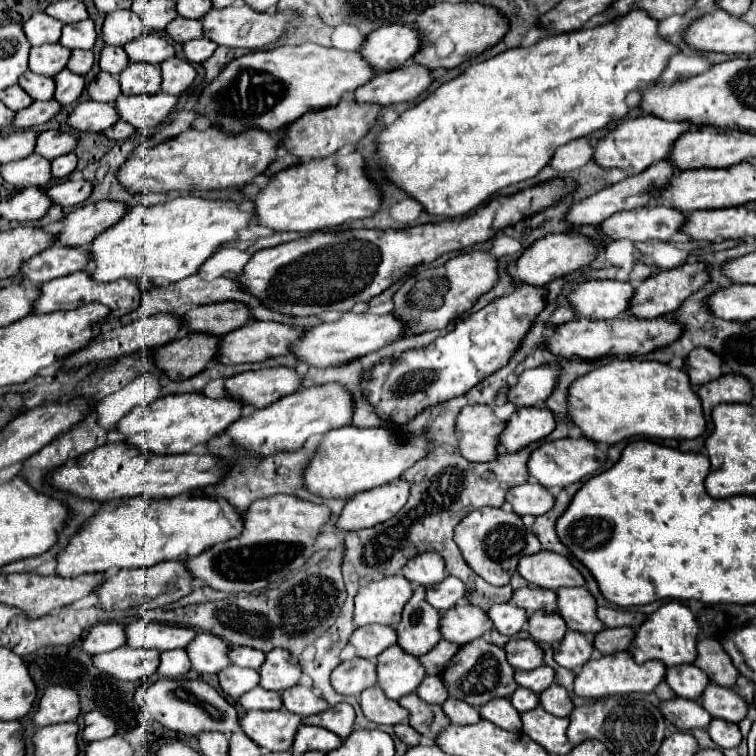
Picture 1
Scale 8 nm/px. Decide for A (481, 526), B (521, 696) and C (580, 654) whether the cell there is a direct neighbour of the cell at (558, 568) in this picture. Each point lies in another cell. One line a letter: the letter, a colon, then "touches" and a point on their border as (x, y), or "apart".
A: touches (525, 555)
B: apart
C: apart

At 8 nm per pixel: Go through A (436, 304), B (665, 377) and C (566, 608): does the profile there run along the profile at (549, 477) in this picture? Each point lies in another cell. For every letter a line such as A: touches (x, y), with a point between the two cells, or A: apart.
A: apart
B: touches (590, 438)
C: apart

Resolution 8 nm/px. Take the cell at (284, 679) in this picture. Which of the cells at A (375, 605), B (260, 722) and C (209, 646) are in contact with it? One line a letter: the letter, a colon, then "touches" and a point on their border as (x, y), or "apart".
A: apart
B: apart
C: apart

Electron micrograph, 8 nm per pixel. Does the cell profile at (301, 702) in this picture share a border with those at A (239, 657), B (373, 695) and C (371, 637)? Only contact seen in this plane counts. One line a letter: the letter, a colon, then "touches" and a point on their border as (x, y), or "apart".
A: apart
B: apart
C: apart

